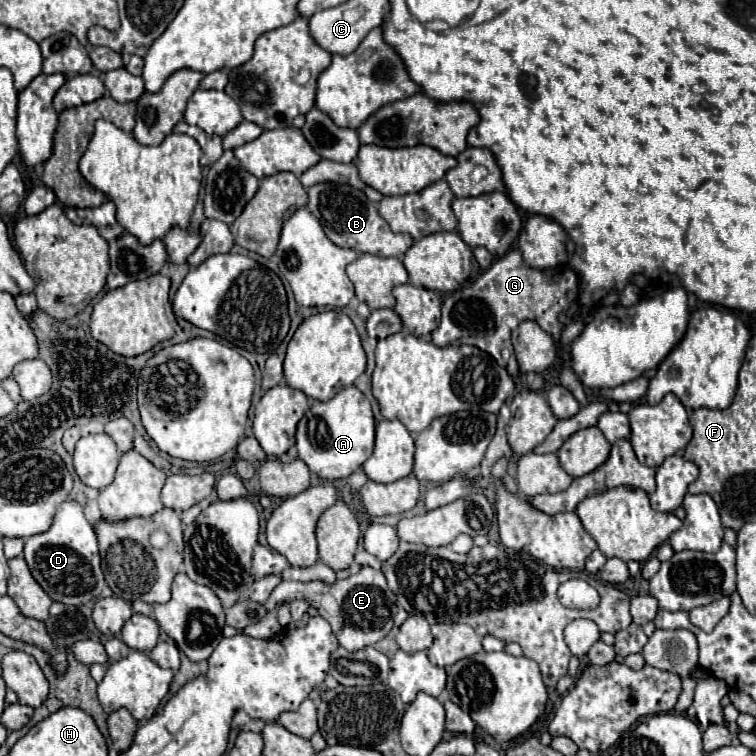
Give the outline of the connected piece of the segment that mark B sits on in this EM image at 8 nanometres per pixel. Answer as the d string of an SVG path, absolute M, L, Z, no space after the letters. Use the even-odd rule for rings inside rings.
M315 184L309 190L309 210L323 226L327 238L341 246L341 248L353 248L363 254L373 256L395 256L401 258L411 248L413 238L409 234L395 234L391 232L389 224L379 216L375 204L367 200L367 196L361 190L351 188L349 184Z

